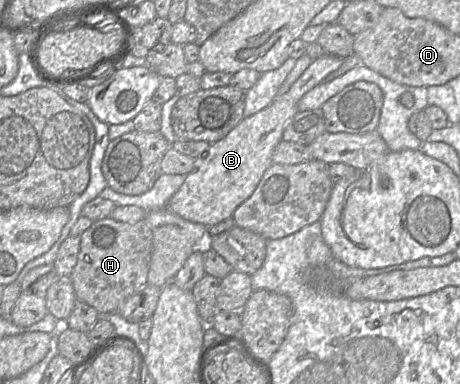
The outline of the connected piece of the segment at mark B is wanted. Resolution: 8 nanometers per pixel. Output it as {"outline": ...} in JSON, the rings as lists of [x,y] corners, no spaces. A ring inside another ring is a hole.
{"outline":[[[326,54],[312,61],[289,90],[279,94],[257,113],[244,117],[223,139],[211,144],[208,151],[194,159],[194,167],[178,191],[170,198],[167,209],[181,218],[202,224],[216,225],[231,218],[234,211],[255,191],[272,162],[272,154],[282,140],[286,124],[297,114],[300,99],[324,78],[336,71],[342,58]]]}

